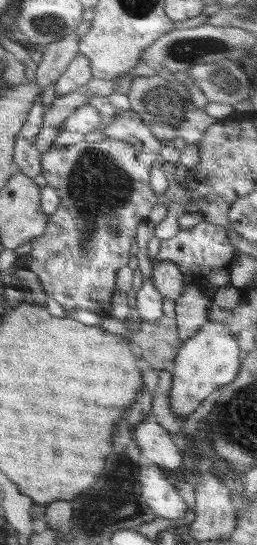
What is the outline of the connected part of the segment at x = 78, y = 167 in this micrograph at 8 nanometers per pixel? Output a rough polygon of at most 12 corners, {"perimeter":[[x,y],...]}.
{"perimeter":[[121,139],[40,156],[60,203],[29,271],[65,311],[111,316],[157,202],[157,154]]}

